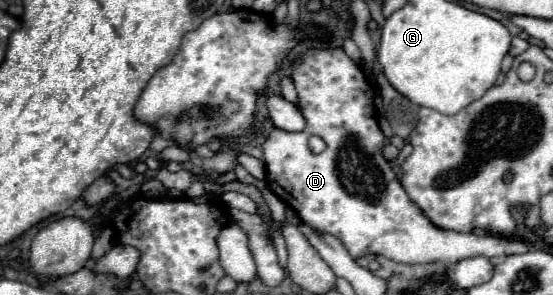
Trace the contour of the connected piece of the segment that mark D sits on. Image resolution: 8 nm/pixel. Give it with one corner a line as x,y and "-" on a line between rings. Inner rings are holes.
335,47
335,49
307,49
303,55
299,55
299,57
295,59
291,79
293,79
293,83
295,83
297,97
299,97
297,107
301,109
301,113
303,113
303,117
305,117
305,121
307,121
307,127
305,127
303,131
299,131
299,133
289,133
289,131
283,131
283,129
273,127
273,131
269,133
269,137
267,137
265,143
263,143
263,161
265,161
265,171
267,171
267,187
269,187
285,205
289,205
289,207
301,217
301,221
309,223
311,227
315,227
315,229
319,229
319,231
325,231
325,233
335,235
335,237
347,247
347,251
349,251
353,257
363,257
363,255
373,253
373,255
383,255
383,257
387,257
387,259
393,259
393,261
399,261
399,263
433,263
433,261
439,261
439,263
443,263
443,265
453,265
453,263
457,263
457,261
461,261
461,259
475,257
475,255
485,255
485,257
491,257
491,259
499,259
499,257
507,257
507,255
527,253
527,251
533,249
529,243
517,241
517,239
513,239
513,237
455,233
455,231
443,231
443,229
431,225
431,221
417,209
417,205
409,201
405,189
401,187
399,179
395,177
395,173
393,173
393,169
391,169
391,163
385,159
385,155
383,155
385,135
383,135
383,131
379,129
379,123
377,123
377,117
375,117
373,89
371,89
371,85
367,83
363,69
361,69
351,57
347,57
347,53
345,53
343,49
339,49
339,47
-
311,135
319,135
319,137
327,143
327,149
325,149
323,153
313,153
313,151
309,151
307,139
309,139

